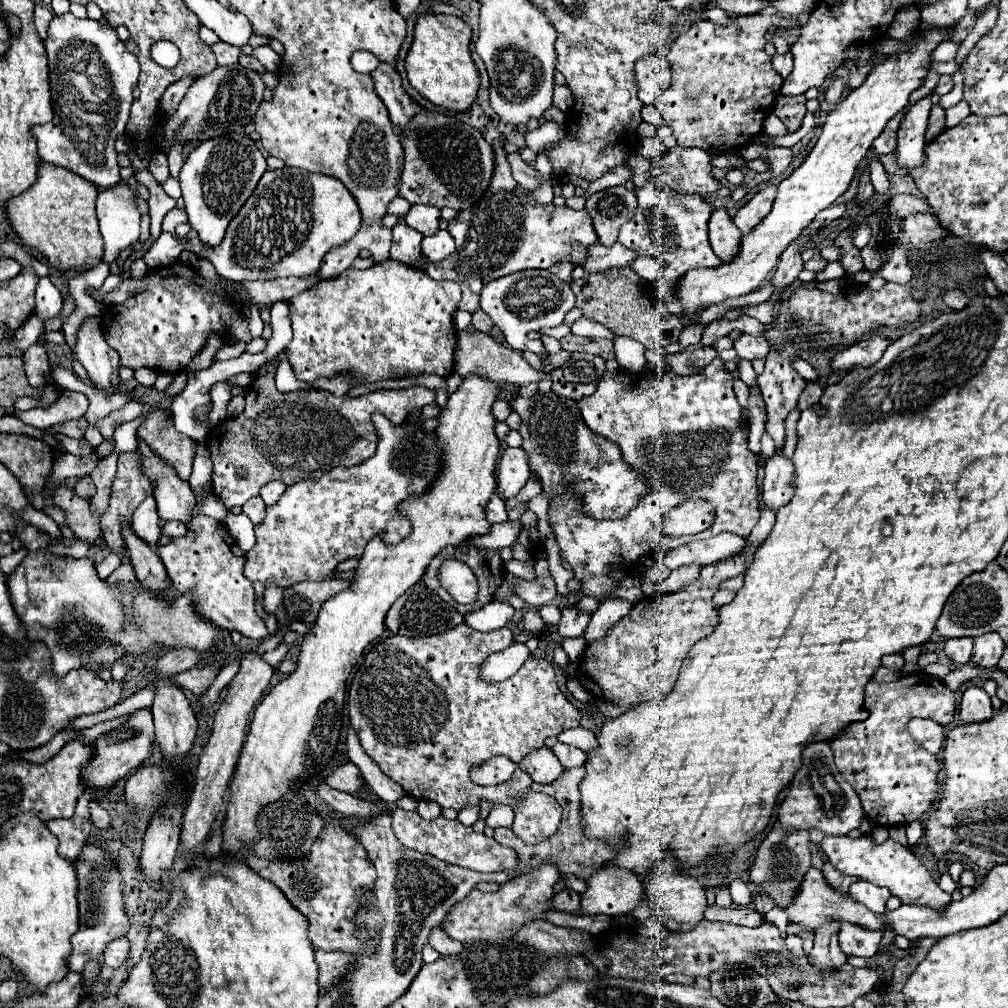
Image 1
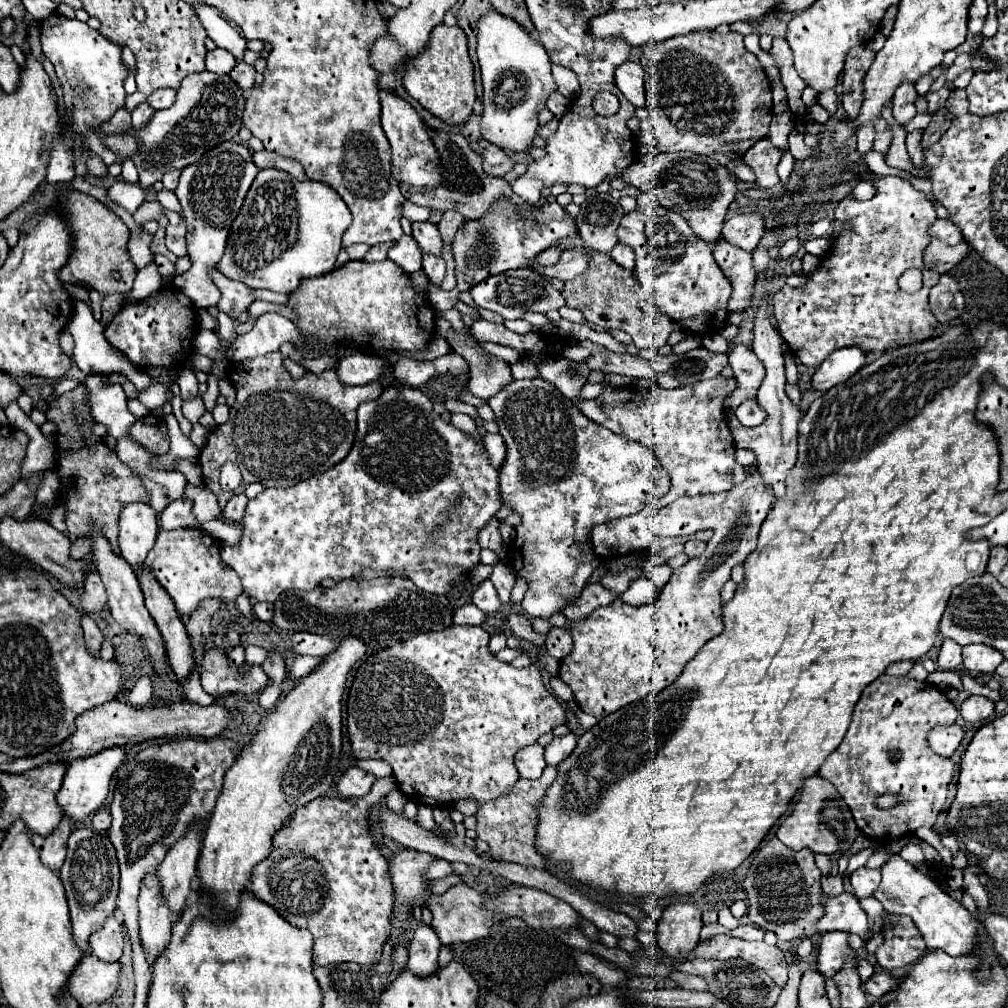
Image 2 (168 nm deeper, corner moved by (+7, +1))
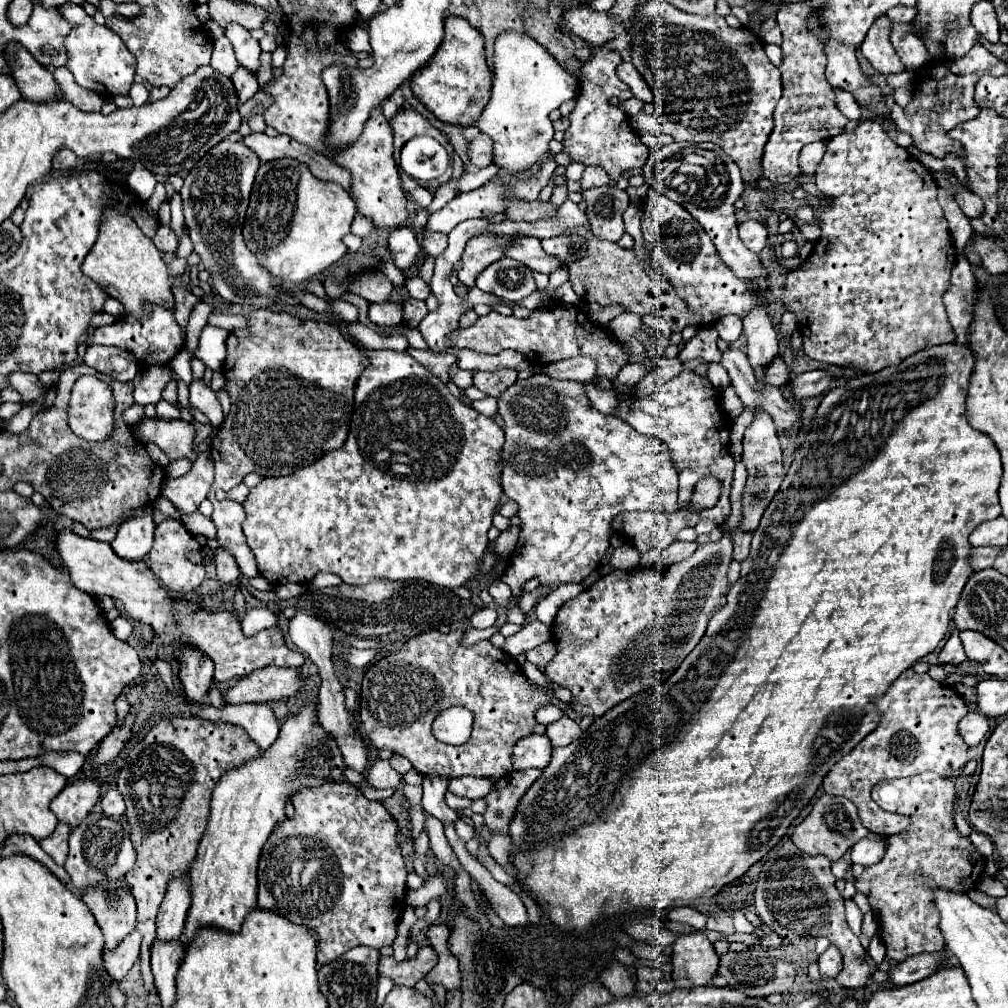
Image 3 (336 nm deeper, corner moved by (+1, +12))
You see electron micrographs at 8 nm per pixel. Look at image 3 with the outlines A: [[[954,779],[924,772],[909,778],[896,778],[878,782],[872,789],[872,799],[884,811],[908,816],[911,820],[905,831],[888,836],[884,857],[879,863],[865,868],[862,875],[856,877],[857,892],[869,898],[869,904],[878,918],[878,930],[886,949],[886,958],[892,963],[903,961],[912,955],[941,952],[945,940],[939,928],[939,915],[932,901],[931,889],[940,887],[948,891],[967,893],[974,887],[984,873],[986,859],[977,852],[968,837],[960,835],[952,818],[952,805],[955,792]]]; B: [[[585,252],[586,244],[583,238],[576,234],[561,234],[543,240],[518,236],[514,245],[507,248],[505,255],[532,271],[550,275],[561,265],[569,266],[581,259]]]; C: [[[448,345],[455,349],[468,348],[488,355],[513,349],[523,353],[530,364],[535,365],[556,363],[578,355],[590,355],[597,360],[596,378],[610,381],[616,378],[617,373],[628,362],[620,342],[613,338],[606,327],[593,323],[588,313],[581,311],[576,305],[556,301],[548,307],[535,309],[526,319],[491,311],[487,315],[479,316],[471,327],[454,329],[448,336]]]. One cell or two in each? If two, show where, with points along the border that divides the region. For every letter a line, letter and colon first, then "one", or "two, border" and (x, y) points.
A: one
B: two, border (541, 240), (542, 248), (558, 258), (563, 264)
C: one

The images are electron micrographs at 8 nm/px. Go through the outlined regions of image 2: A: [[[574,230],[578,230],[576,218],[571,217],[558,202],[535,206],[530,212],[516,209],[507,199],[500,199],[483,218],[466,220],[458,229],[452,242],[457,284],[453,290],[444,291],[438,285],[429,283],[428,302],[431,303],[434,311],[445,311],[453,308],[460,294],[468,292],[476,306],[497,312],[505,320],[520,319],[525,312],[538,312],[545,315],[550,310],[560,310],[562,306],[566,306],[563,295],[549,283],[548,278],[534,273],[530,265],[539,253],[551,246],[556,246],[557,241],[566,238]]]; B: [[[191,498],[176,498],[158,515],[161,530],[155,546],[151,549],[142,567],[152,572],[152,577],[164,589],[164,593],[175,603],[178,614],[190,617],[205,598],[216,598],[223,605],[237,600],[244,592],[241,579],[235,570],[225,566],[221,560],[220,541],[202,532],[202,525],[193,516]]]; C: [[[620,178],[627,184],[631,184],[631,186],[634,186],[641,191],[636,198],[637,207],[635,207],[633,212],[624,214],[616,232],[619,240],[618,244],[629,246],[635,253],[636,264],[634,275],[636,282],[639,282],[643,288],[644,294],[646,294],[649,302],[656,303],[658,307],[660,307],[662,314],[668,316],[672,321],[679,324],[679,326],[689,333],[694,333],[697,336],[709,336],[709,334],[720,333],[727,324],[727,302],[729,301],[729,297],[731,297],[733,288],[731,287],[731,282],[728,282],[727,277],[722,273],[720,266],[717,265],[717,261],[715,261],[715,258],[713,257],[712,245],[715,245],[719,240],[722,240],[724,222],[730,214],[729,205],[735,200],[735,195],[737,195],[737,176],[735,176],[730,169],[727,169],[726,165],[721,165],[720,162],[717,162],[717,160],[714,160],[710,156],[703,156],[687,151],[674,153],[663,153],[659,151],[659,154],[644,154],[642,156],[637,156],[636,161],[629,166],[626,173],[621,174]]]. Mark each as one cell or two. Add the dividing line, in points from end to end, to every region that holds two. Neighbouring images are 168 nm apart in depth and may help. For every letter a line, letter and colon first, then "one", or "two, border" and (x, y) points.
A: two, border (529, 267), (517, 267), (485, 277), (467, 291)
B: two, border (161, 529), (196, 528), (201, 530)
C: two, border (641, 193), (650, 192), (662, 207), (679, 212), (690, 229), (711, 245)

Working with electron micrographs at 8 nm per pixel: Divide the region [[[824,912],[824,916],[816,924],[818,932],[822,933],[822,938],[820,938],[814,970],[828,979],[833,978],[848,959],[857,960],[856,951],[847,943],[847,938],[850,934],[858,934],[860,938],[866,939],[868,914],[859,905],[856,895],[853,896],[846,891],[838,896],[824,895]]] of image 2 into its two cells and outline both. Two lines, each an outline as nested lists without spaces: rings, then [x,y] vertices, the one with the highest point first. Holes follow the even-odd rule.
[[[846,891],[838,896],[824,895],[824,916],[816,926],[818,932],[858,934],[866,939],[868,914],[859,905],[859,899]]]
[[[839,931],[822,933],[814,970],[825,979],[833,978],[848,959],[857,960],[856,951],[847,943],[848,936],[850,934]]]

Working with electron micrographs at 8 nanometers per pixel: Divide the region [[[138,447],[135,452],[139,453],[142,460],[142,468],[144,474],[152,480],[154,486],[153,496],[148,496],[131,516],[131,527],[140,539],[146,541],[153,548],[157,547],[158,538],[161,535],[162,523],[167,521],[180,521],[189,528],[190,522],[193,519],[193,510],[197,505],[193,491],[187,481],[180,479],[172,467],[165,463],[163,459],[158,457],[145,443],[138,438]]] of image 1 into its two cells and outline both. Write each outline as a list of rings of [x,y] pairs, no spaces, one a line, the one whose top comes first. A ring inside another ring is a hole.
[[[138,438],[137,443],[135,452],[141,457],[144,474],[152,480],[153,496],[161,522],[180,521],[189,528],[197,505],[190,485],[180,479],[172,467],[158,457],[145,441]]]
[[[148,496],[131,516],[131,527],[140,539],[153,548],[157,547],[161,535],[162,522],[158,516],[157,503],[154,496]]]

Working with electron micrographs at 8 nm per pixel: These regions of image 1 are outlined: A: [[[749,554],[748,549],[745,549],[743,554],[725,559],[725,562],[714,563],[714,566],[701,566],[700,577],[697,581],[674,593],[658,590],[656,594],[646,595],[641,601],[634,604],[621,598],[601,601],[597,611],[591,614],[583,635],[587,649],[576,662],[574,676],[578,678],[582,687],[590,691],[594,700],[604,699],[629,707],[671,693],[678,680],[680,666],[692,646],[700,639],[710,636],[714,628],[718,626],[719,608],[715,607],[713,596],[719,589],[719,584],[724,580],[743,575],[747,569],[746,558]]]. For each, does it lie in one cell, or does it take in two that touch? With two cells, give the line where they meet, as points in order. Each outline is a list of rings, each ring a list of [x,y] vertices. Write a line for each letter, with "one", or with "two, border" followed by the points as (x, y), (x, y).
A: two, border (632, 603), (631, 608), (622, 618), (601, 638), (587, 646)

